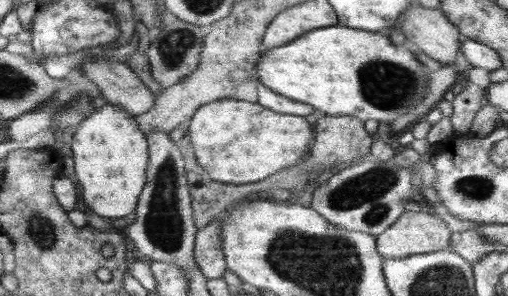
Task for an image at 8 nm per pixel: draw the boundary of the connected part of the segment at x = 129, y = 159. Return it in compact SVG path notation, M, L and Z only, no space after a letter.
M106 102L80 121L71 135L75 179L81 186L83 203L111 221L136 211L139 194L147 184L148 141L134 117L120 105Z

